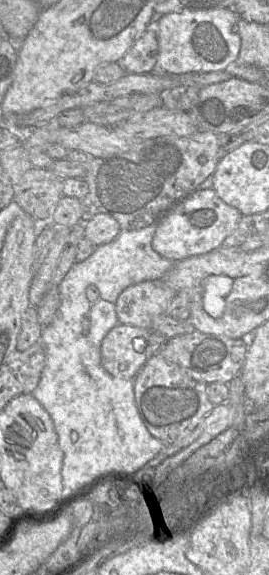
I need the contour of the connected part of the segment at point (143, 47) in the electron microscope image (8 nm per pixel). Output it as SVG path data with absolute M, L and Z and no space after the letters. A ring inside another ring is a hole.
M148 28L117 62L126 73L149 73L154 70L159 55L159 42L155 29Z

